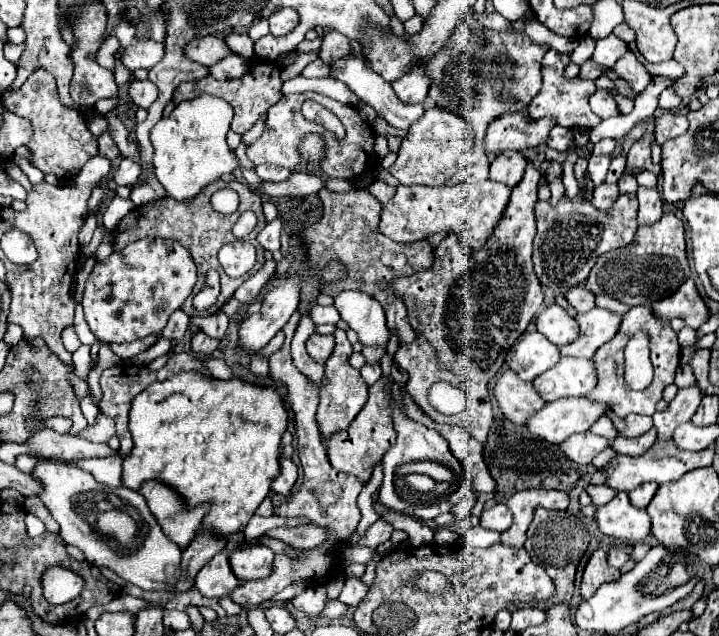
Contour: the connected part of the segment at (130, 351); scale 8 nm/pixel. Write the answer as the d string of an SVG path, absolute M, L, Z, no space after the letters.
M149 335L149 337L141 339L141 341L133 341L133 343L123 343L123 345L113 343L113 345L111 345L111 351L113 351L117 357L121 357L121 359L131 359L131 357L139 355L141 351L149 349L157 339L159 339L159 335Z

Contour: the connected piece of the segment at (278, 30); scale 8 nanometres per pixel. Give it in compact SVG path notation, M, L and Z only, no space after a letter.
M279 9L277 13L273 13L269 17L269 31L275 37L283 37L289 31L293 31L297 27L297 23L299 23L299 17L293 9Z

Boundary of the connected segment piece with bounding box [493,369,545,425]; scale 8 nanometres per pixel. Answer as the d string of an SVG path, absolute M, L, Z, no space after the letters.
M505 369L493 387L493 397L503 413L503 417L515 425L523 425L529 413L541 409L545 401L533 393L533 385L529 381L521 381L513 375L511 369Z

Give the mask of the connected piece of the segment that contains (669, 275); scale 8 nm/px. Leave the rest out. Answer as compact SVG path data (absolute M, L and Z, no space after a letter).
M667 213L657 221L657 225L639 229L631 245L601 255L583 287L593 295L609 295L633 307L673 295L687 277L689 261L685 257L685 227L677 215Z

